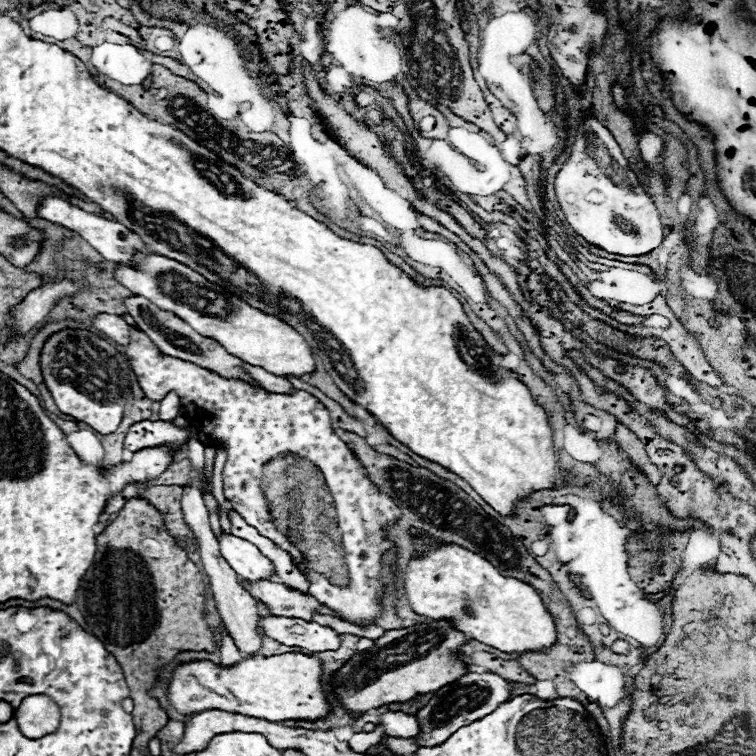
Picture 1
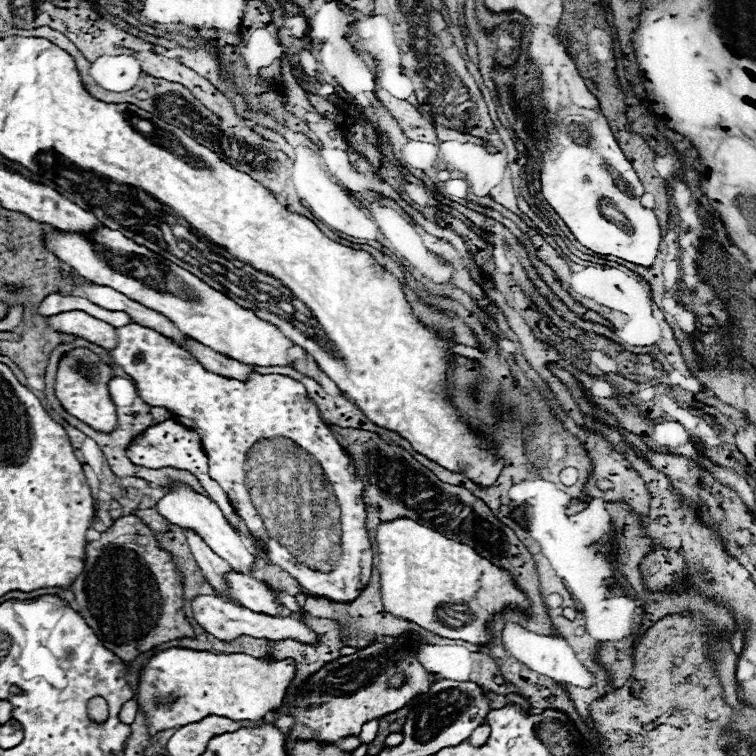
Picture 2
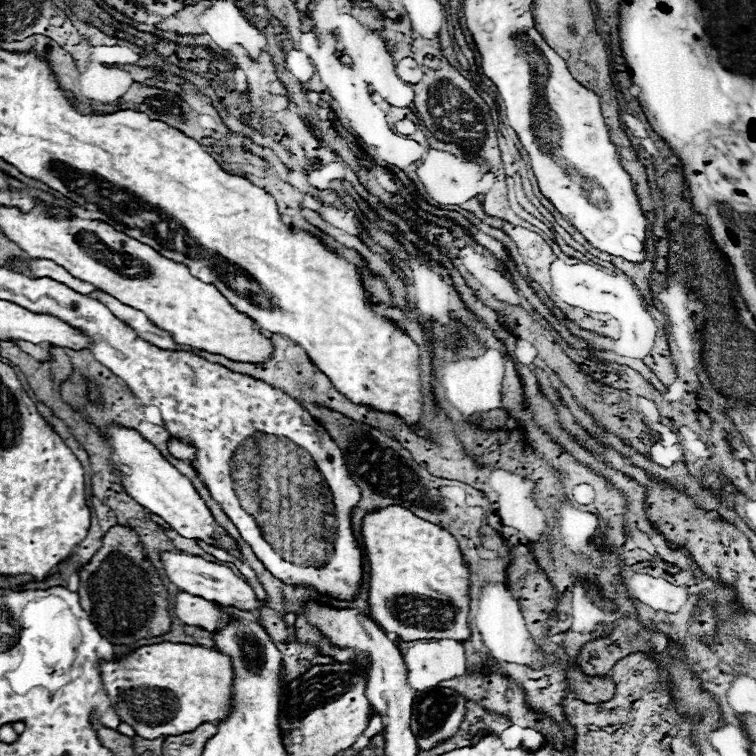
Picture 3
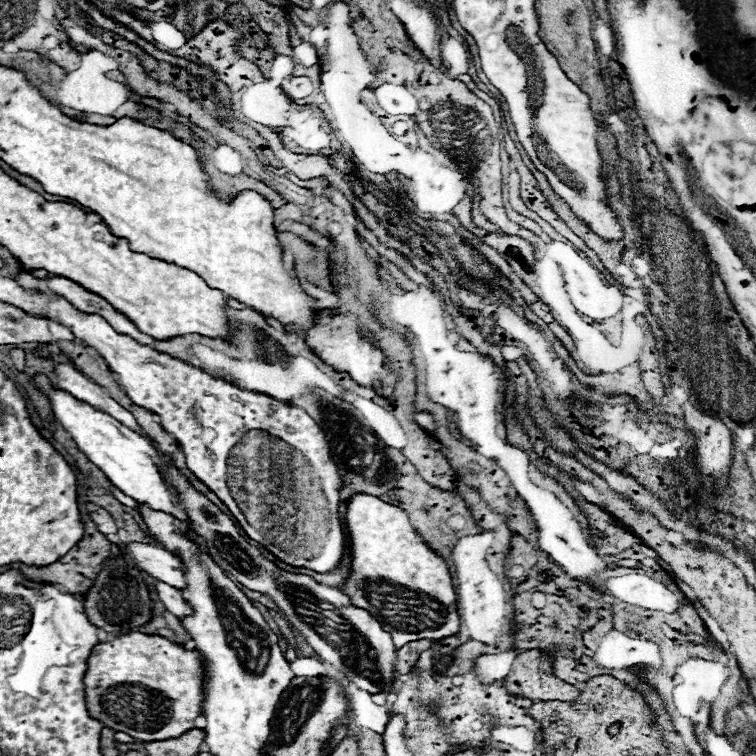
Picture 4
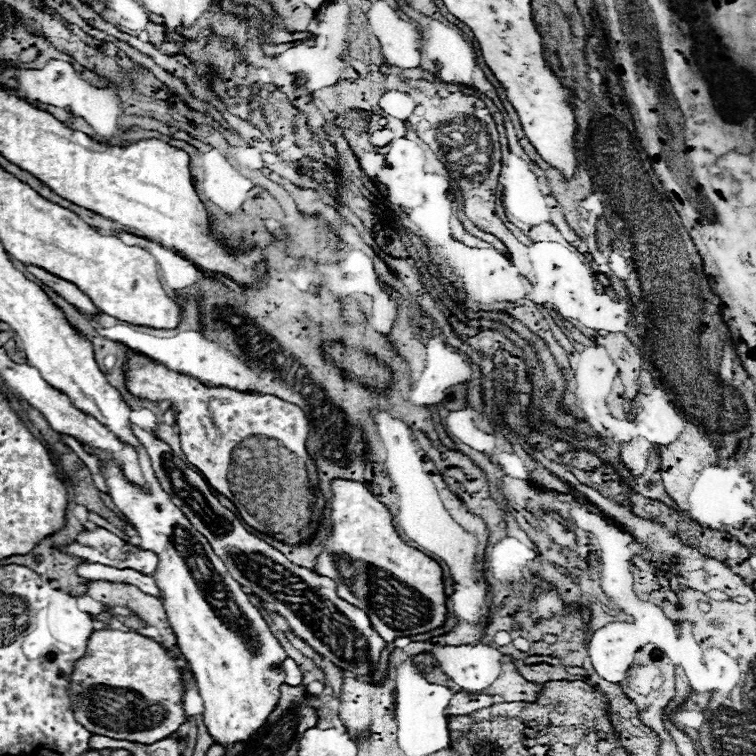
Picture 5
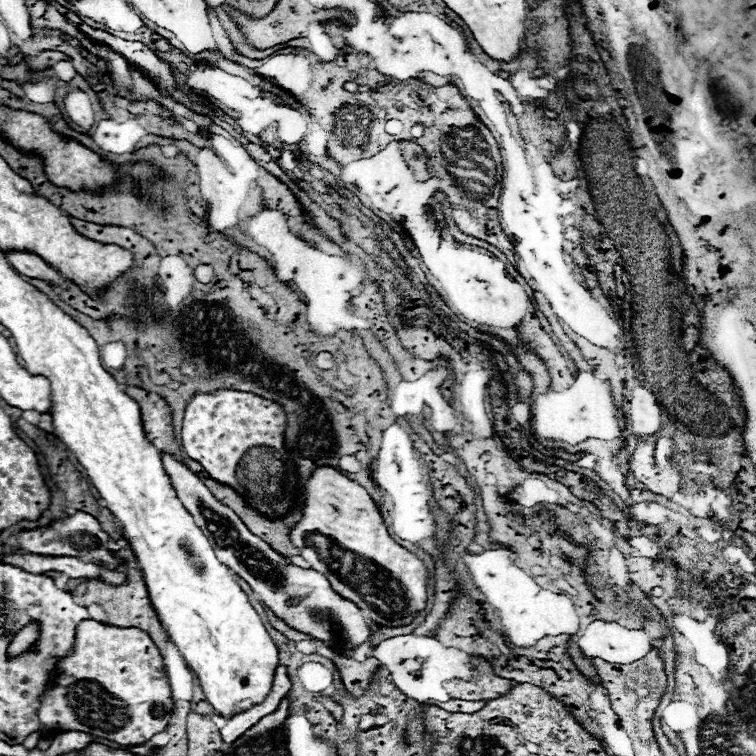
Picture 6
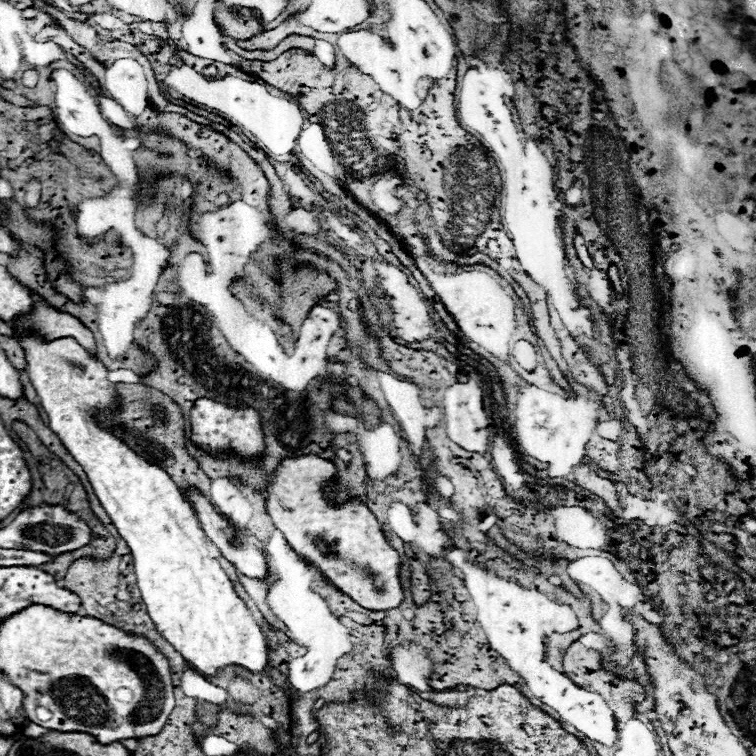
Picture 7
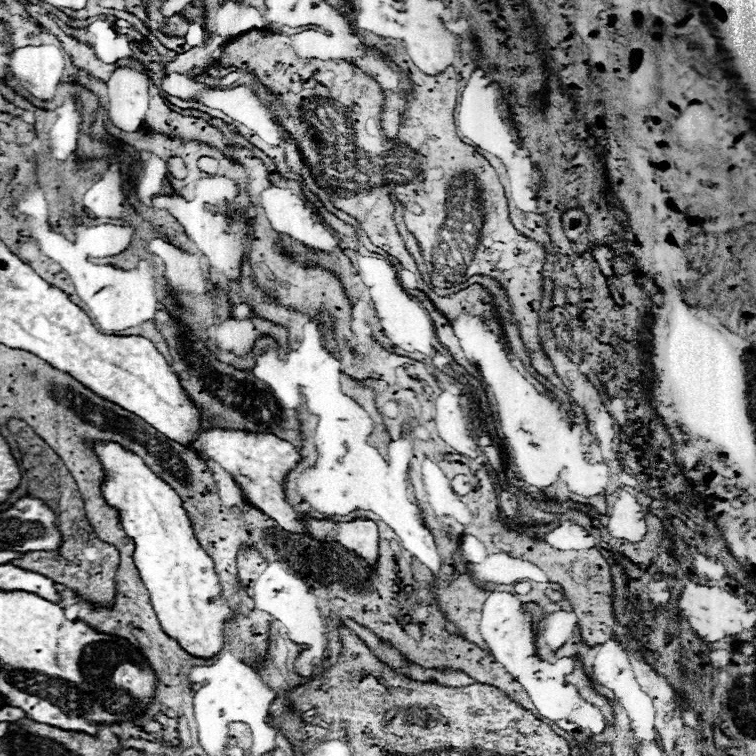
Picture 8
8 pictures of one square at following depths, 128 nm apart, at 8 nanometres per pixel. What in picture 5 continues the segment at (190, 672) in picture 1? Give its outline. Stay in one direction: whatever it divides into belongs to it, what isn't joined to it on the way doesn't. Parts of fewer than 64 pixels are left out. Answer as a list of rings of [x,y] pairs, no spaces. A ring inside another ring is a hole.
[[[110,628],[94,630],[90,634],[86,652],[80,660],[76,660],[74,672],[70,674],[70,690],[68,690],[74,718],[88,732],[140,744],[152,744],[156,740],[168,738],[184,724],[186,712],[182,694],[184,694],[182,672],[174,666],[174,658],[168,654],[166,648],[162,648],[158,642],[138,632],[120,632]]]

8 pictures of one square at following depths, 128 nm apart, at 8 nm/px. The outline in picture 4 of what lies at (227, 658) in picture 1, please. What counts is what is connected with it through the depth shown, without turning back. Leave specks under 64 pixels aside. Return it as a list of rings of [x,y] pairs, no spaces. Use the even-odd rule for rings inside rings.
[[[156,580],[156,582],[154,582],[154,590],[158,592],[158,598],[160,598],[160,602],[164,604],[164,608],[166,608],[168,612],[172,612],[174,616],[184,618],[184,616],[188,616],[188,612],[192,612],[190,606],[184,602],[184,598],[180,596],[180,592],[178,592],[174,586],[168,586],[168,584]]]

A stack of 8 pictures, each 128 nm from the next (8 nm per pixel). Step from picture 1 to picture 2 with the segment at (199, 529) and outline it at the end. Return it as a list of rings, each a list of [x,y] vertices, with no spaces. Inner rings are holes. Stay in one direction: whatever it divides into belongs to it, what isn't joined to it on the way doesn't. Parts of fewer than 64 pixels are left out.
[[[186,532],[186,538],[188,538],[188,544],[190,544],[190,550],[206,578],[206,582],[218,592],[224,596],[226,588],[224,588],[224,580],[222,580],[222,574],[224,572],[230,572],[230,564],[224,562],[220,556],[216,556],[208,544],[204,544],[204,540],[200,540],[200,536],[196,536],[194,532]]]

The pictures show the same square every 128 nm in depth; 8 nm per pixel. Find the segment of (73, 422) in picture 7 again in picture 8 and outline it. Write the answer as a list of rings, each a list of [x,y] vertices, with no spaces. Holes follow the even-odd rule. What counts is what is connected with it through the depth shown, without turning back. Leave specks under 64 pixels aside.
[[[96,444],[96,454],[110,472],[102,488],[104,498],[120,508],[122,526],[136,544],[136,568],[150,592],[162,628],[194,656],[210,658],[218,654],[224,646],[224,622],[232,616],[232,610],[220,594],[214,562],[200,548],[180,498],[136,454],[120,448],[120,444]]]

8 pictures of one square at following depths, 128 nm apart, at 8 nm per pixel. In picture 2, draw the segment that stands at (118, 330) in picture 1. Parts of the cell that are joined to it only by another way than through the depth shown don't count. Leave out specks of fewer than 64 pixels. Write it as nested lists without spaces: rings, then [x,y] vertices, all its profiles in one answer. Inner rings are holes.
[[[70,310],[70,312],[54,314],[54,316],[50,316],[48,326],[56,332],[84,338],[90,344],[102,346],[106,350],[116,346],[116,328],[98,320],[98,318],[92,318],[90,314],[86,314],[82,310]]]

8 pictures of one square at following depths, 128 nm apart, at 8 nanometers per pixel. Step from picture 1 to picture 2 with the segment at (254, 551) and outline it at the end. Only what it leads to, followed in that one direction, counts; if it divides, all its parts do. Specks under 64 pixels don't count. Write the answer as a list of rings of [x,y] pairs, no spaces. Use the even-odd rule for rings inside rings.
[[[176,484],[172,488],[164,488],[166,494],[156,502],[156,510],[160,516],[164,516],[168,522],[184,528],[184,530],[194,530],[220,558],[224,558],[236,572],[250,572],[252,562],[254,562],[254,550],[250,542],[240,536],[224,518],[222,510],[218,504],[198,492],[194,492],[188,484]]]

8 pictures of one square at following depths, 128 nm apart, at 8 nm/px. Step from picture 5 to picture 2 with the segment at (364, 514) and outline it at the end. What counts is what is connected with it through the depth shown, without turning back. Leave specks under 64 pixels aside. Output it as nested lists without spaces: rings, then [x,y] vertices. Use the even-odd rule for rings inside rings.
[[[396,518],[382,522],[376,528],[376,548],[378,548],[378,572],[380,572],[380,596],[382,606],[396,618],[418,624],[420,628],[452,640],[464,640],[470,644],[486,644],[490,640],[488,622],[494,612],[504,610],[506,606],[528,606],[524,594],[520,594],[508,572],[496,568],[490,560],[484,560],[470,546],[450,540],[444,534],[422,526],[410,518]]]

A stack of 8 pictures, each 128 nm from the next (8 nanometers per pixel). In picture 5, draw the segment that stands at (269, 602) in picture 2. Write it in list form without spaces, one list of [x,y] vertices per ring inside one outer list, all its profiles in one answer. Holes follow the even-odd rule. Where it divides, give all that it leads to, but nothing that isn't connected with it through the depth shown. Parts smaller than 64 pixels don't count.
[[[96,526],[94,530],[82,530],[74,544],[64,548],[66,552],[82,558],[96,560],[98,564],[108,564],[112,568],[132,568],[142,574],[152,574],[158,564],[158,556],[144,552],[128,542],[122,542],[112,532]]]

